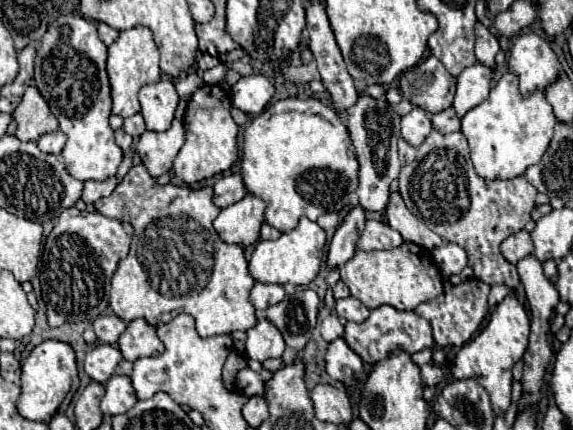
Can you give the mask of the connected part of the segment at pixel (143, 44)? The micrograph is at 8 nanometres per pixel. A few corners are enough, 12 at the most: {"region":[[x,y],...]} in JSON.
{"region":[[147,27],[109,45],[113,115],[139,111],[137,91],[161,79]]}

